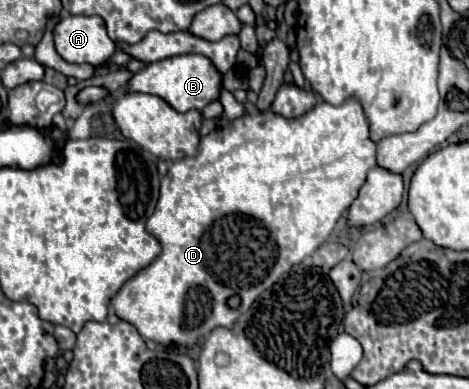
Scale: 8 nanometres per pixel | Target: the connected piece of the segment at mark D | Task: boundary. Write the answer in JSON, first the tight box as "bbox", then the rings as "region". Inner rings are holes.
{"bbox":[111,97,377,347],"region":[[[349,97],[341,105],[329,105],[325,101],[317,103],[303,117],[295,117],[295,119],[285,119],[273,111],[265,111],[265,113],[253,111],[253,113],[245,113],[243,117],[233,119],[229,123],[223,123],[221,127],[213,129],[207,137],[201,139],[197,155],[169,163],[169,171],[161,179],[161,191],[159,191],[159,201],[157,201],[155,213],[147,221],[147,231],[151,235],[155,235],[161,243],[161,255],[155,257],[143,271],[137,271],[119,289],[119,293],[113,297],[111,305],[115,307],[117,315],[123,321],[129,321],[137,327],[137,331],[143,335],[143,339],[153,339],[163,345],[183,343],[183,345],[193,347],[197,337],[207,335],[215,327],[231,329],[235,319],[241,313],[245,313],[265,289],[269,289],[283,273],[287,273],[293,265],[299,265],[305,257],[309,257],[319,245],[323,245],[329,239],[337,219],[357,199],[357,193],[359,193],[361,185],[365,183],[367,171],[371,167],[375,167],[375,163],[377,163],[377,143],[371,139],[369,121],[365,117],[365,111],[361,109],[361,103],[355,97]]]}

